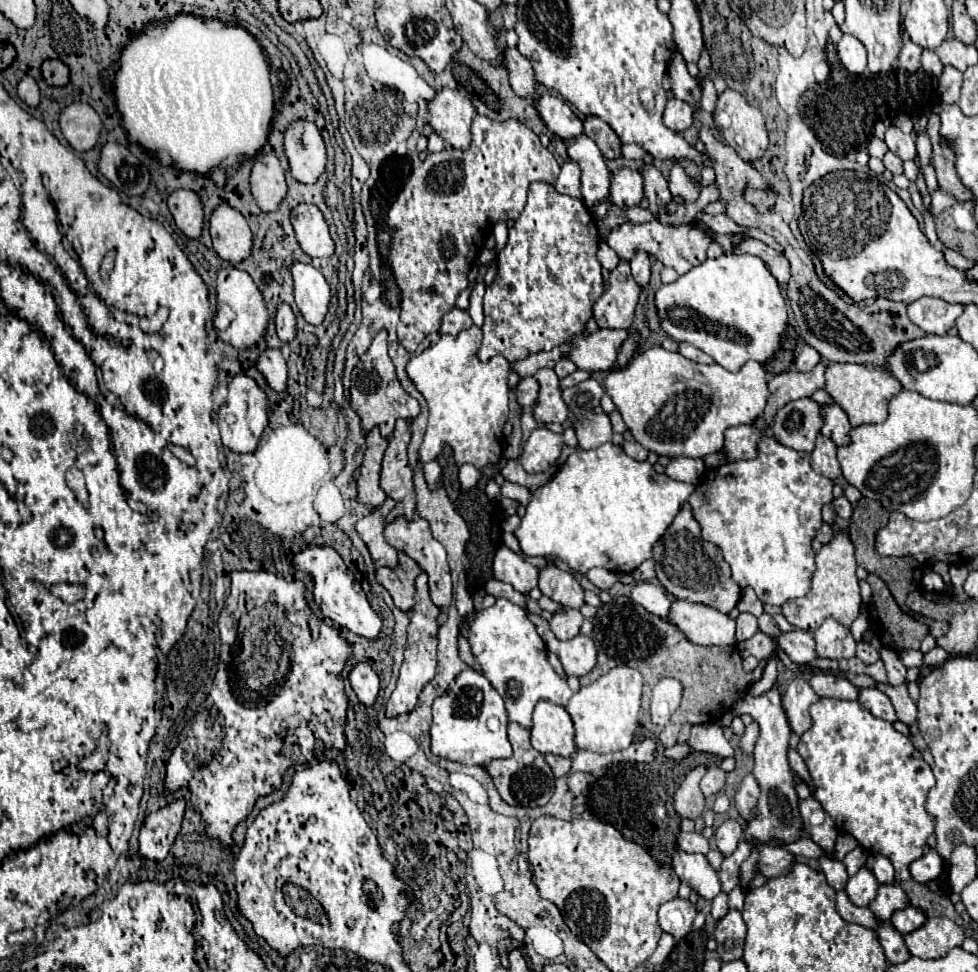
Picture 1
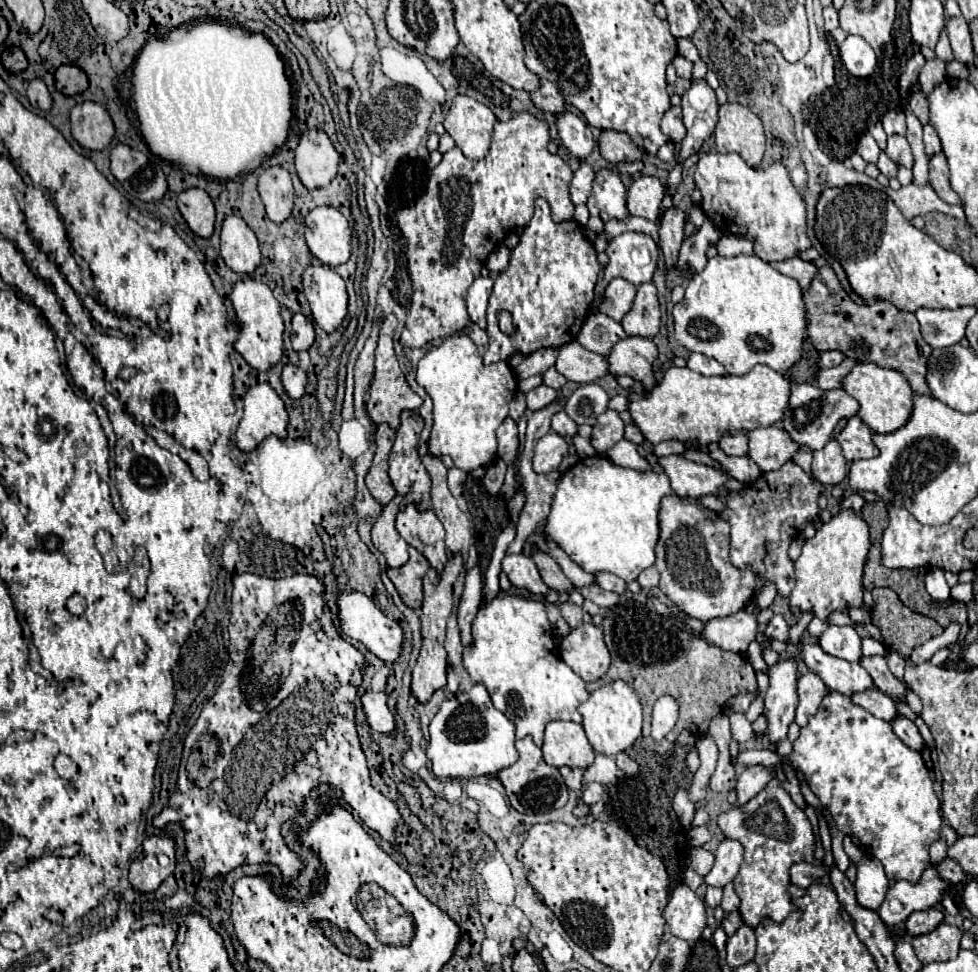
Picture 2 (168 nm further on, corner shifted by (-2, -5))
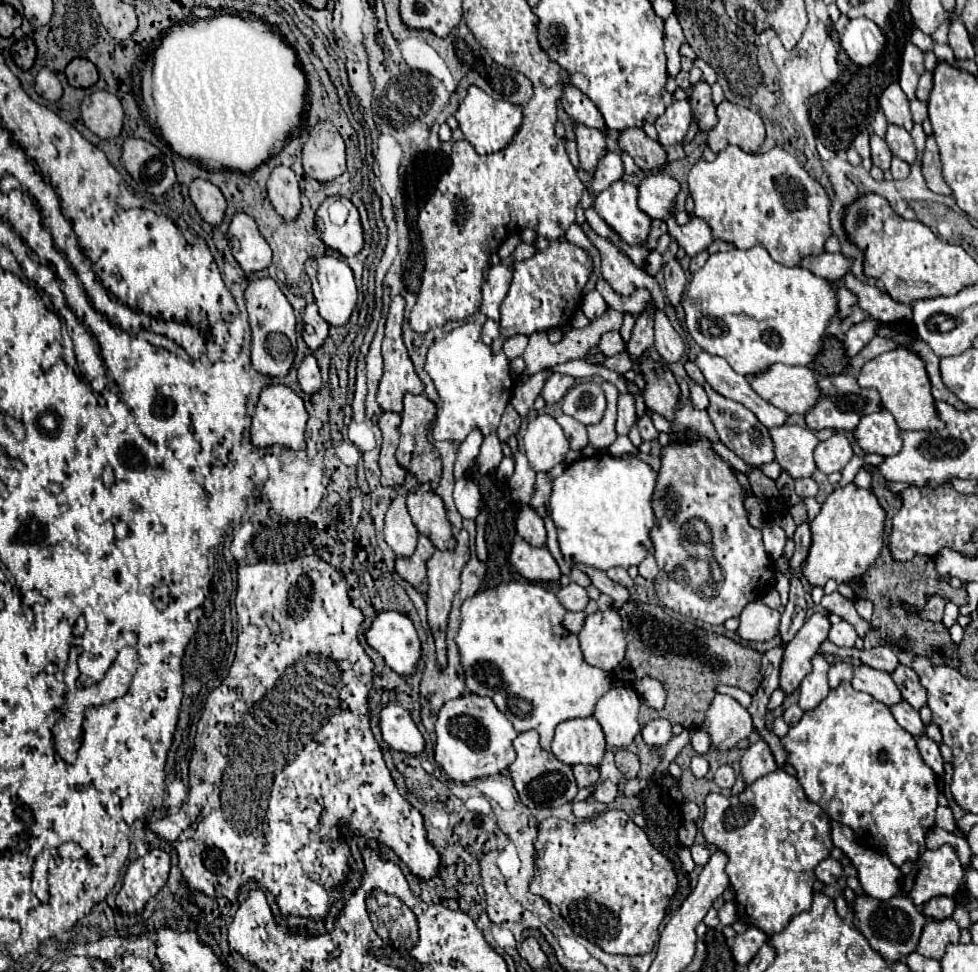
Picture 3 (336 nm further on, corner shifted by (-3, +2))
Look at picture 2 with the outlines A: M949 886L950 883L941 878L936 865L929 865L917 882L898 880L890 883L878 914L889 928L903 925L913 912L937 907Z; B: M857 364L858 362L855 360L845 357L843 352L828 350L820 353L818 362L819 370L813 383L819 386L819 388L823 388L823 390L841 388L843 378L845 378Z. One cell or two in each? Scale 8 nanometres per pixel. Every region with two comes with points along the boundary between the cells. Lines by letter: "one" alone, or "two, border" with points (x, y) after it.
A: one
B: two, border (846, 357), (833, 367), (819, 369)

